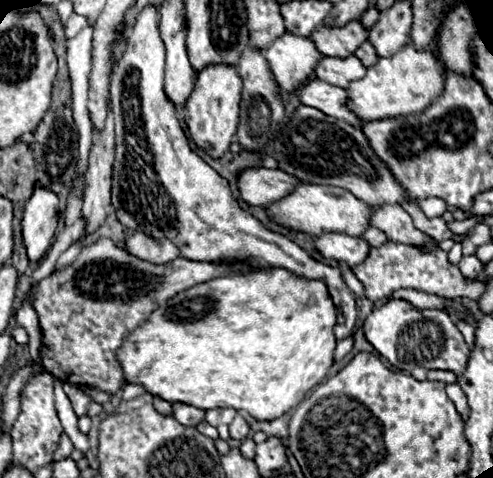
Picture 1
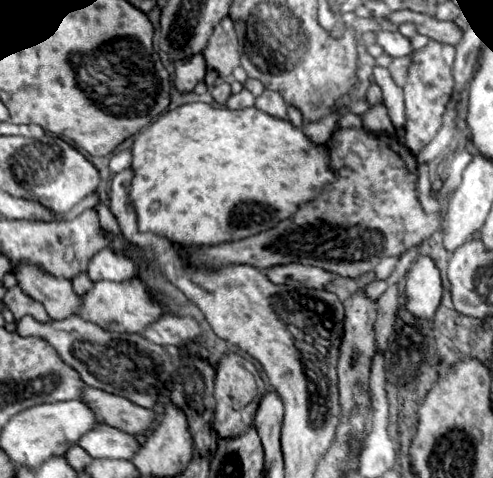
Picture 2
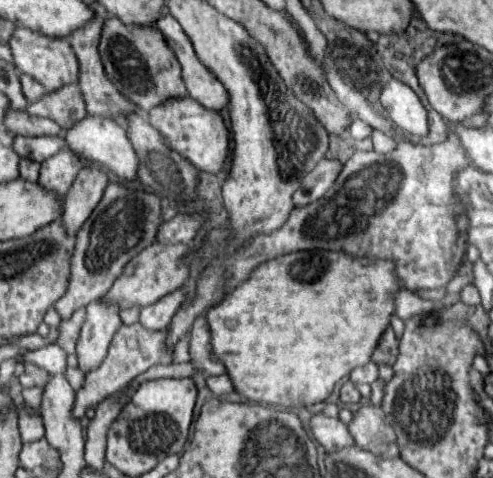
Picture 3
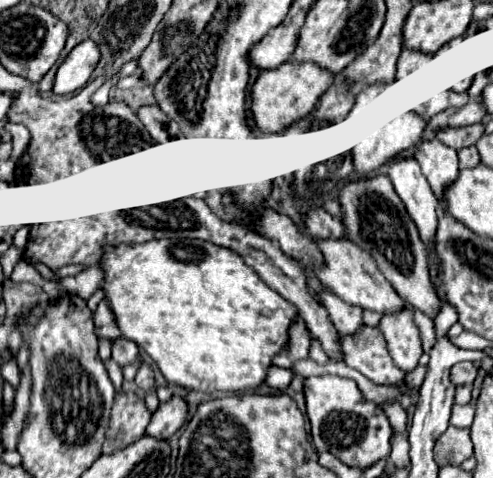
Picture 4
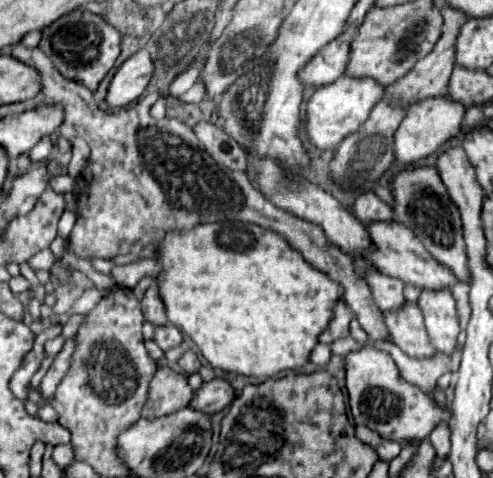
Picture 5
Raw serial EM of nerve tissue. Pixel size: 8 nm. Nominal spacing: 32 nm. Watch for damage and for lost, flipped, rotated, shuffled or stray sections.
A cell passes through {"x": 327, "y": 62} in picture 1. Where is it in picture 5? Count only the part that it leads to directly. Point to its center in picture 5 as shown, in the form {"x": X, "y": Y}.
{"x": 487, "y": 152}

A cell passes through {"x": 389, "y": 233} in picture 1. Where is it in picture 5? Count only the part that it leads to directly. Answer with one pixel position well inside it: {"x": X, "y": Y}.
{"x": 440, "y": 318}

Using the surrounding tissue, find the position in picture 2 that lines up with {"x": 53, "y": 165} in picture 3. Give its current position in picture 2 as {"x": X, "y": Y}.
{"x": 104, "y": 451}

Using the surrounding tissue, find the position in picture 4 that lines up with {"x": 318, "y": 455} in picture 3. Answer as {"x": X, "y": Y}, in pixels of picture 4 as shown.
{"x": 175, "y": 444}

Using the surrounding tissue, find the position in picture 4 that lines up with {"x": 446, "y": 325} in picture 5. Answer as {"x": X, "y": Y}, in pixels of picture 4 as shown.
{"x": 408, "y": 350}

